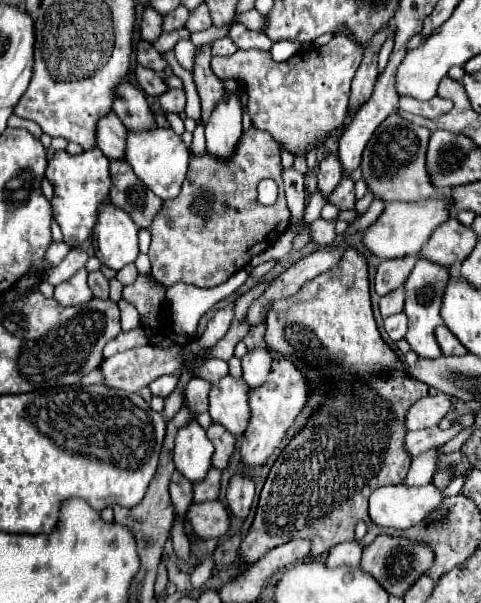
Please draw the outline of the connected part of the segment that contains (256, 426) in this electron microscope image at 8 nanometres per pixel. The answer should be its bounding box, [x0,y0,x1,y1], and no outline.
[240,359,308,467]

